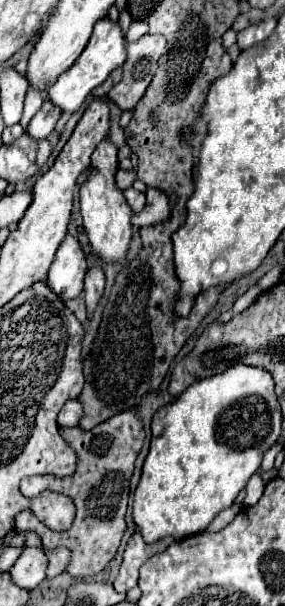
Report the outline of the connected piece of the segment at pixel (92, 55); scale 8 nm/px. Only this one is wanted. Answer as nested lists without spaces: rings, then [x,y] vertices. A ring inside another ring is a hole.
[[[108,17],[98,21],[98,25],[94,25],[90,43],[80,53],[80,57],[74,61],[74,65],[46,87],[48,101],[54,103],[54,107],[58,107],[62,113],[74,113],[90,97],[92,89],[98,87],[110,75],[112,69],[120,67],[124,59],[126,59],[126,47],[124,47],[124,39],[122,39],[122,31],[118,23],[110,23]]]

